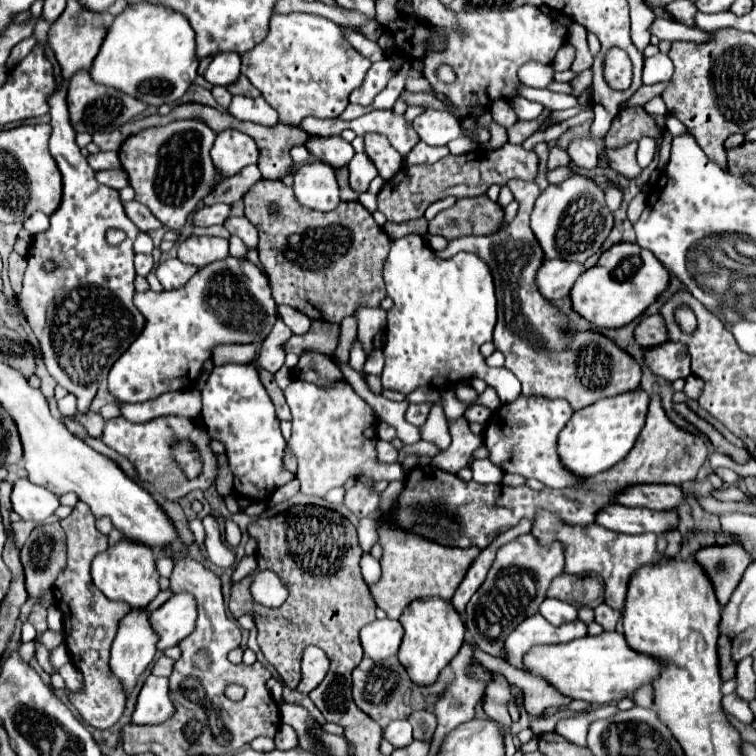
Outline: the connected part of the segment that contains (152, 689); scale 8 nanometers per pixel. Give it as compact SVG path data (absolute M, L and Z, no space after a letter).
M147 676L131 716L133 724L159 724L175 712L173 702L169 700L169 682L167 678Z

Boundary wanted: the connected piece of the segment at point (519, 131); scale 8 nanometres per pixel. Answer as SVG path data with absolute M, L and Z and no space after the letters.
M545 108L536 120L531 120L531 122L523 122L523 120L519 120L517 124L513 124L513 126L507 130L509 142L513 142L513 144L521 144L527 136L531 136L531 134L539 128L539 124L543 123L550 113L551 110Z

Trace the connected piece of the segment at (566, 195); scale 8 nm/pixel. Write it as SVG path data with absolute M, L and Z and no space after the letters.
M571 174L561 184L551 184L539 194L531 212L531 228L545 252L545 258L585 262L609 236L613 214L605 204L603 190L591 178Z

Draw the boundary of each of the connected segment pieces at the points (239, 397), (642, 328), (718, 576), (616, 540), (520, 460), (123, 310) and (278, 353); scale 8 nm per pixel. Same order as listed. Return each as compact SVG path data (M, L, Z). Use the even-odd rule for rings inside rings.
M257 360L213 368L203 388L201 416L209 436L227 446L229 468L237 480L235 494L249 500L263 500L293 478L289 470L283 470L285 438L281 436L273 402L259 380Z
M661 314L655 316L647 316L637 328L635 328L635 340L643 346L643 348L655 348L663 342L667 342L667 326Z
M727 542L727 544L713 544L697 550L693 560L703 568L709 582L713 584L717 602L721 608L727 606L729 596L741 582L745 568L751 564L749 552L743 548L741 542Z
M537 510L531 534L535 536L535 540L539 544L553 544L553 542L563 544L567 574L577 574L577 572L599 574L605 584L605 604L609 604L611 608L617 608L617 610L623 610L629 578L639 568L643 568L647 564L657 564L661 560L661 556L657 552L657 536L653 536L653 532L629 536L629 534L611 532L597 524L573 526L573 524L559 520L555 514L551 514L547 510Z
M519 396L513 404L503 404L487 422L485 446L489 448L489 460L503 472L521 474L525 478L537 478L549 488L577 488L585 478L565 470L557 454L557 434L573 416L573 410L565 400L525 398Z
M65 82L53 90L47 104L53 128L49 152L63 174L63 200L49 218L49 230L37 234L29 248L29 266L17 304L41 344L49 374L75 394L77 410L85 414L99 382L105 380L113 362L121 358L145 326L145 316L133 304L133 242L139 228L127 218L119 192L99 184L95 170L81 156L75 144L75 130L69 124ZM109 228L123 230L127 238L117 246L107 244L105 232ZM45 260L57 262L57 270L45 272L41 266Z
M277 318L277 324L273 326L271 334L265 338L261 352L259 352L259 364L269 370L271 374L275 374L283 362L285 362L285 350L283 344L291 338L291 330L281 322L281 318Z

